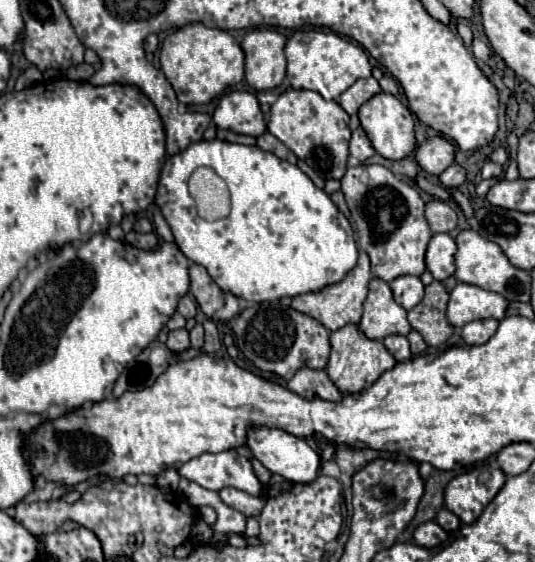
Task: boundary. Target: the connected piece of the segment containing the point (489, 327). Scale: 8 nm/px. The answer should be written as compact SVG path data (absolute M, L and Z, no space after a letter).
M477 320L477 322L469 322L461 328L461 338L467 344L485 344L497 330L499 322L497 320Z

